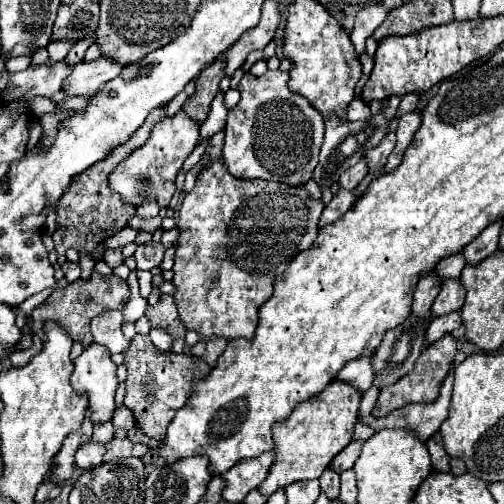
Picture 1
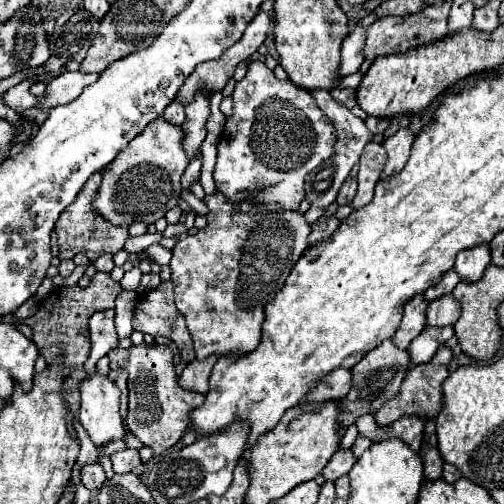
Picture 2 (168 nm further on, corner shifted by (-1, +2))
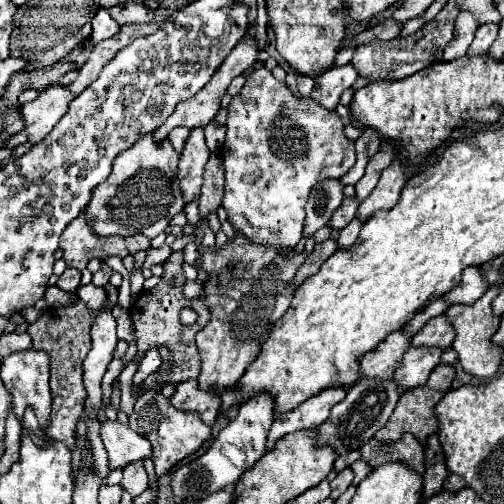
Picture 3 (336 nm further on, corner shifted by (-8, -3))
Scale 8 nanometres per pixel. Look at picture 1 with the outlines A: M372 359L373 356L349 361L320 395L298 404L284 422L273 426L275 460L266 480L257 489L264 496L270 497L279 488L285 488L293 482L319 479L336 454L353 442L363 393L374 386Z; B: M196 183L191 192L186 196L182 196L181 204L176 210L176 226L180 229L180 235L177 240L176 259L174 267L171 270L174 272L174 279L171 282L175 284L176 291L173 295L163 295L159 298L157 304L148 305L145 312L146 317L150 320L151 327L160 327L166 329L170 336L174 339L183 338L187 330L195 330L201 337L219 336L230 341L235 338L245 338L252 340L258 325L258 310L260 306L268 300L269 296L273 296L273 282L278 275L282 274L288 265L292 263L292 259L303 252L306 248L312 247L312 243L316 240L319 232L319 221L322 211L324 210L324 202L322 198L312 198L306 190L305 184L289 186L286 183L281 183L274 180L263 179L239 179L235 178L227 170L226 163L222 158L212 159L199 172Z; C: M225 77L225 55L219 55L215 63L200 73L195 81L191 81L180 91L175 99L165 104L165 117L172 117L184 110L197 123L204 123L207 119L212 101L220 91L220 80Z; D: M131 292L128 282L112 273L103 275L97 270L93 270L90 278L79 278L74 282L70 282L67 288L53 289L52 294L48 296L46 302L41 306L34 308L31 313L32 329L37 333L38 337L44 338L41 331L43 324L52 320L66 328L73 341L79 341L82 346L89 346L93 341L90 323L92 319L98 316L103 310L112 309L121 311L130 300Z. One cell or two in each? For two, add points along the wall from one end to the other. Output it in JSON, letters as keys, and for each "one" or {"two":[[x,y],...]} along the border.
{"A":{"two":[[336,379],[349,383],[362,393]]},"B":{"two":[[173,295],[179,319],[187,329]]},"C":{"two":[[195,81],[194,90],[183,104],[183,109]]},"D":"one"}

